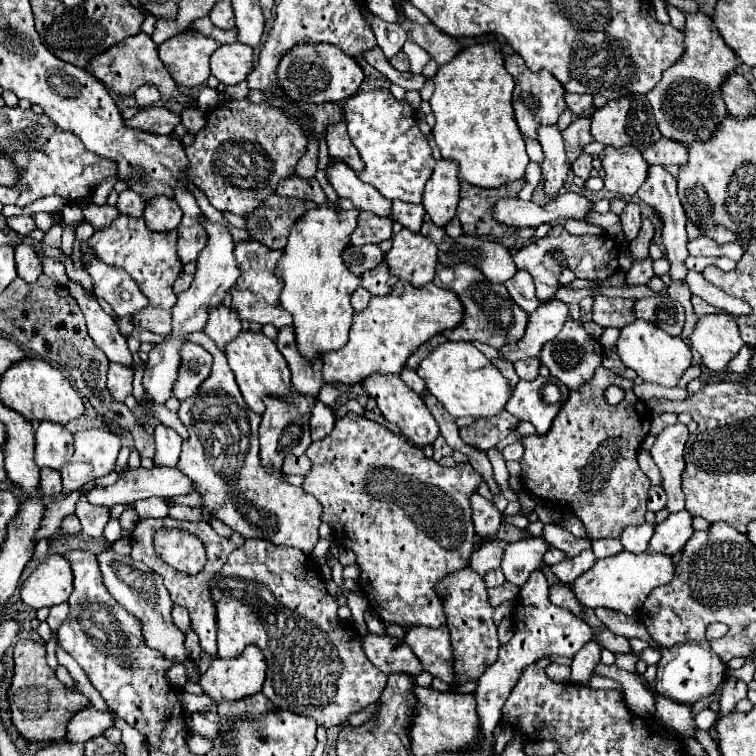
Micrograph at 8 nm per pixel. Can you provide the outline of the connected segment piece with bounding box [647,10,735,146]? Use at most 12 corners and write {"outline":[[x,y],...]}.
{"outline":[[701,10],[683,56],[647,94],[661,134],[689,146],[727,116],[735,52]]}

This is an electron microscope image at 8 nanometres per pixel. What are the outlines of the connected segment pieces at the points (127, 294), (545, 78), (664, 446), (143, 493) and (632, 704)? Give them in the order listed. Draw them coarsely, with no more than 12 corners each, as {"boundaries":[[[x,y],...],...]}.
{"boundaries":[[[83,244],[83,260],[95,296],[119,316],[133,316],[149,304],[133,278],[103,264]],[[505,58],[513,110],[523,136],[555,124],[565,88],[547,70]],[[677,422],[657,434],[651,448],[661,470],[669,512],[685,508],[679,486],[687,426]],[[127,468],[85,496],[113,508],[143,498],[189,494],[175,468]],[[595,664],[593,674],[623,684],[625,704],[635,716],[655,714],[653,694],[637,674],[615,664]]]}

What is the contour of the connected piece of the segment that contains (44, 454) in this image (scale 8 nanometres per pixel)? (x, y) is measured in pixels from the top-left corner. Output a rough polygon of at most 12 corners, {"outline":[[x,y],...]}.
{"outline":[[43,420],[35,432],[35,464],[61,470],[73,434]]}

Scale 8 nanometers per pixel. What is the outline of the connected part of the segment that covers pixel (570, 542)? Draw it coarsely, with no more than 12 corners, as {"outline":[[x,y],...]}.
{"outline":[[545,524],[543,538],[575,558],[591,544],[555,524]]}

